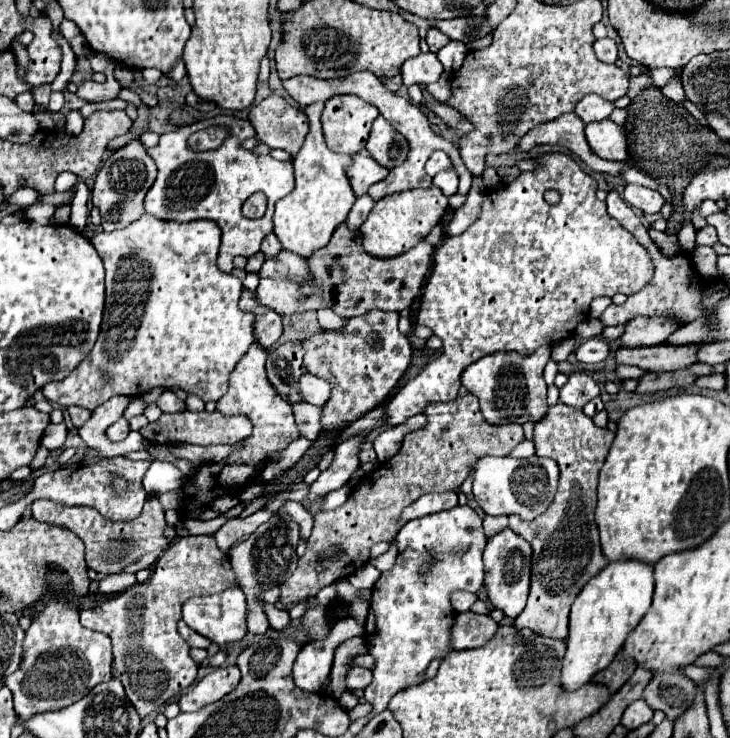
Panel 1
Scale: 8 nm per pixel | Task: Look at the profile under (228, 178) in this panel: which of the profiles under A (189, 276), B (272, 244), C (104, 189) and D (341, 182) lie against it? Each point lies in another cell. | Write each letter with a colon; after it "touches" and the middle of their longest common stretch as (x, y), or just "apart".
A: touches (197, 219)
B: touches (262, 239)
C: touches (154, 180)
D: touches (284, 196)

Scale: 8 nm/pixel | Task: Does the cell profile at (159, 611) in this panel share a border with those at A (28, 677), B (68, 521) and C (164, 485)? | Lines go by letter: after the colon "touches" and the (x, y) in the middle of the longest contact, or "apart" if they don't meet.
A: touches (105, 634)
B: touches (160, 555)
C: apart

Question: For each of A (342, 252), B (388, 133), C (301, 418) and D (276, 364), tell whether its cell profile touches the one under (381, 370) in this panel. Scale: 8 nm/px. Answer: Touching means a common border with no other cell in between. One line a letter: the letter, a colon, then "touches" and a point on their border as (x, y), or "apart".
A: touches (373, 310)
B: apart
C: touches (319, 419)
D: touches (303, 357)

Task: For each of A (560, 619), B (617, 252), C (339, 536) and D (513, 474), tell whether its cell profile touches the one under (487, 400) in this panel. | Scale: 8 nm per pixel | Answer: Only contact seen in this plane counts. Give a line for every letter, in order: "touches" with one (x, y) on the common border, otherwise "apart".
A: touches (542, 416)
B: touches (490, 354)
C: touches (482, 412)
D: apart

